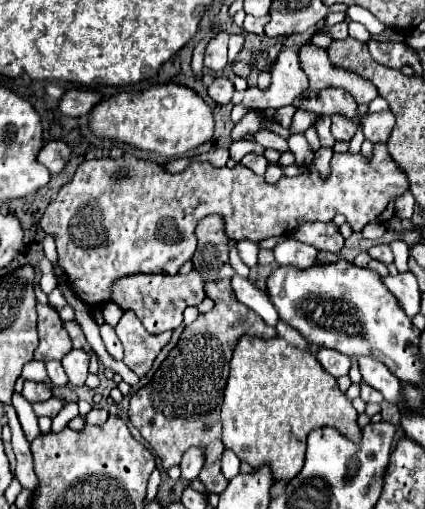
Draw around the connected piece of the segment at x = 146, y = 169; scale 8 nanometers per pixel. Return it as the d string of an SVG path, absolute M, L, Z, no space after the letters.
M381 143L373 147L371 161L367 161L361 153L359 155L335 153L331 161L331 169L333 173L327 181L323 181L317 175L313 165L309 165L305 175L281 177L277 185L269 185L265 177L255 175L251 169L247 169L241 163L237 163L235 169L229 169L229 167L213 167L209 161L191 161L185 171L167 173L165 165L137 157L91 159L79 165L75 177L67 185L63 185L57 199L49 203L41 219L41 227L57 243L59 267L67 273L69 287L73 289L73 293L87 305L101 305L107 303L111 295L111 285L119 277L133 273L163 273L163 275L179 273L179 267L185 261L189 261L191 255L195 253L197 223L211 213L219 213L225 219L227 237L235 241L249 239L257 243L269 237L291 233L299 225L307 223L309 219L331 221L337 213L345 215L351 229L359 233L371 221L387 223L395 215L395 199L409 189L407 175L391 159L387 145Z

